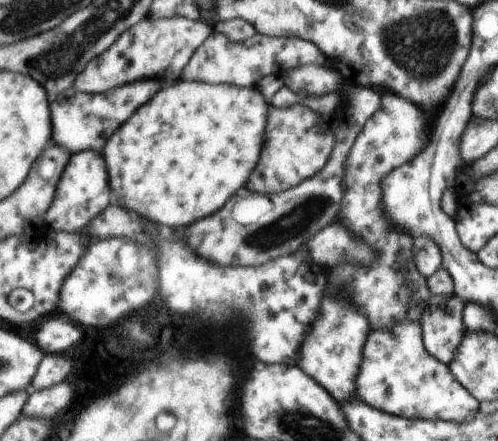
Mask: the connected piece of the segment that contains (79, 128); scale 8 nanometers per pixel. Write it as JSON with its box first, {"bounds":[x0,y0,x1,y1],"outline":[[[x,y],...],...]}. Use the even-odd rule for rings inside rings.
{"bounds":[52,80,160,154],"outline":[[[138,80],[137,83],[125,84],[104,94],[76,92],[72,88],[60,92],[52,104],[54,144],[70,148],[72,154],[85,150],[102,154],[104,140],[108,140],[114,130],[120,128],[120,124],[124,124],[140,106],[144,106],[152,96],[156,96],[160,89],[158,80]]]}

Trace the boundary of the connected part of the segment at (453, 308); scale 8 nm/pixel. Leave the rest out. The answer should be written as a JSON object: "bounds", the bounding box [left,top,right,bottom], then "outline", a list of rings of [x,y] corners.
{"bounds":[419,294,465,365],"outline":[[[434,294],[427,300],[419,326],[422,326],[423,345],[436,360],[448,365],[462,342],[465,328],[462,320],[464,302],[458,296],[439,297]]]}

